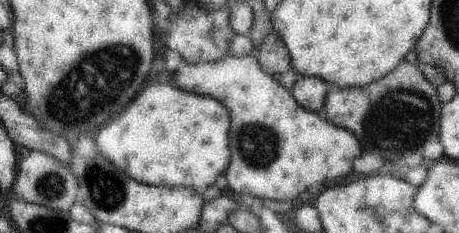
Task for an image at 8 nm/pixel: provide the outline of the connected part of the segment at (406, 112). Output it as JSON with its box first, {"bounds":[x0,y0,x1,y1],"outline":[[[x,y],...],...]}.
{"bounds":[324,60,443,164],"outline":[[[404,60],[404,62],[400,62],[400,66],[398,66],[396,70],[392,70],[392,74],[388,74],[388,76],[384,76],[384,78],[382,78],[380,82],[374,82],[374,84],[370,84],[370,86],[366,86],[366,88],[340,88],[340,86],[331,86],[328,94],[326,94],[326,99],[324,102],[324,112],[326,112],[328,119],[330,120],[330,122],[332,122],[332,124],[336,124],[336,126],[340,126],[340,128],[346,128],[346,130],[350,130],[350,132],[352,132],[352,134],[358,139],[358,142],[362,144],[361,150],[364,153],[368,153],[368,154],[378,153],[385,161],[388,160],[388,162],[394,162],[400,164],[400,162],[396,162],[396,160],[400,160],[400,156],[402,156],[402,154],[406,154],[406,152],[414,152],[414,148],[418,148],[418,146],[423,146],[423,144],[426,144],[426,142],[432,142],[432,140],[436,142],[439,140],[439,124],[440,124],[442,105],[443,104],[440,102],[440,99],[438,98],[437,95],[437,88],[434,88],[434,86],[432,86],[432,84],[430,84],[430,82],[428,82],[428,80],[424,78],[424,75],[418,68],[418,65],[410,64],[410,62]]]}

